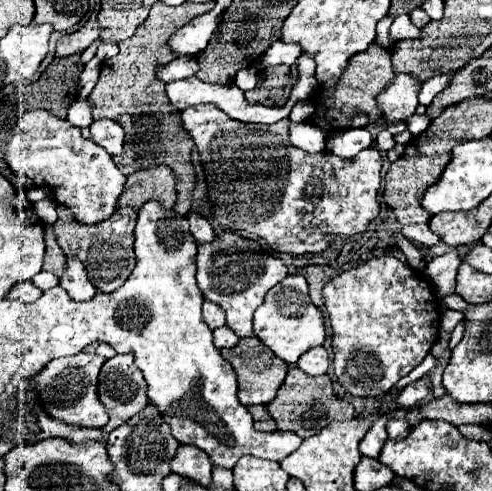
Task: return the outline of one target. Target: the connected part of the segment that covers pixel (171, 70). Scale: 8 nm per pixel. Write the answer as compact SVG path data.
M179 56L179 58L175 58L173 62L169 62L161 68L157 72L157 78L167 84L167 82L173 82L173 80L195 76L197 72L199 72L199 64L193 56Z

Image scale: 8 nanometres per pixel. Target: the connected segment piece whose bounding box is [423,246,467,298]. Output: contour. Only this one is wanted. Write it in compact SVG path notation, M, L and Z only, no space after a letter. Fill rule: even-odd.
M459 246L443 256L435 256L431 258L425 268L423 268L423 276L433 284L435 292L439 294L439 298L445 298L447 294L455 292L455 278L457 278L457 268L459 268L459 260L465 254L467 246Z

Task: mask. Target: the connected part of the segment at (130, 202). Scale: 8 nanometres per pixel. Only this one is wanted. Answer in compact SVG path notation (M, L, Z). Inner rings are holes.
M161 164L145 170L137 170L127 178L127 188L119 198L119 206L141 208L145 200L157 200L165 208L171 208L177 200L177 176Z

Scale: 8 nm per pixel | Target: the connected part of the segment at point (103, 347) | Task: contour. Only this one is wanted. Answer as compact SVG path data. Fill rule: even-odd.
M91 342L89 346L83 348L83 352L89 352L89 354L99 354L103 358L113 358L117 352L115 348L111 348L107 342Z

